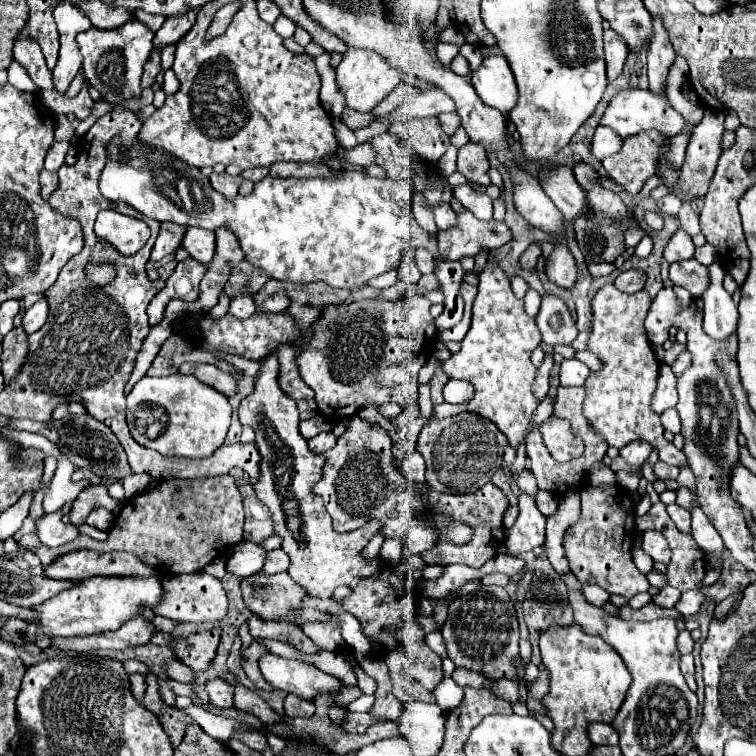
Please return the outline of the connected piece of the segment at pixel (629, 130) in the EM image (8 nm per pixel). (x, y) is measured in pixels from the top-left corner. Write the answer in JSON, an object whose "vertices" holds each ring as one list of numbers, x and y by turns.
{"vertices":[[639,86,619,90,611,98,611,102,609,102,603,118,599,120,599,124,613,128,619,138,629,138,629,136,635,136,635,134,639,134,643,130,649,130,649,128,655,128,655,130,659,130,663,134,669,134,669,136,675,136,683,128,687,128,687,122,671,108,671,104,667,102,667,98,663,94,655,94,655,92,643,90]]}

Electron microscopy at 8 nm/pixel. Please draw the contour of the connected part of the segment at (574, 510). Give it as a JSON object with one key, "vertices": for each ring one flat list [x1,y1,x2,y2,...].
{"vertices":[[569,492,568,496,560,498,562,506,559,506,556,513,547,517,545,528,545,554,551,566,563,574,569,570,569,562,565,558,563,550,563,536,567,529,575,524,580,517,580,495,579,492]]}

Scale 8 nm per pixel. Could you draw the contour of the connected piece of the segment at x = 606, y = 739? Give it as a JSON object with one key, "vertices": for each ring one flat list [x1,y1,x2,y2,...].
{"vertices":[[591,722,587,726,589,730,589,740,599,746,599,744,609,744,609,746,615,746,619,742,619,736,617,732,613,730,611,724,603,724,603,722]]}

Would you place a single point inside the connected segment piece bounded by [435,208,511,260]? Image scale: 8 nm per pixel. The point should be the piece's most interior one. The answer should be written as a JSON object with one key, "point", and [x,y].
{"point":[470,234]}

